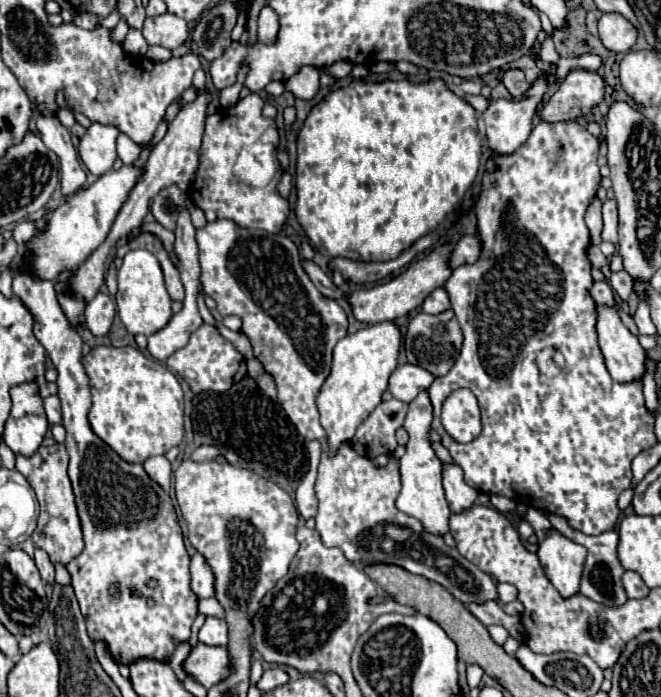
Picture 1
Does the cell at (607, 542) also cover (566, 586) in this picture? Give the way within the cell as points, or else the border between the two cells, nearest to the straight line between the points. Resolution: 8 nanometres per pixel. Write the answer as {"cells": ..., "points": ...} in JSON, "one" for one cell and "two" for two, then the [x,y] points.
{"cells":"two","points":[[553,529],[561,532],[569,540],[587,548],[588,554],[587,559],[584,561],[580,593]]}

